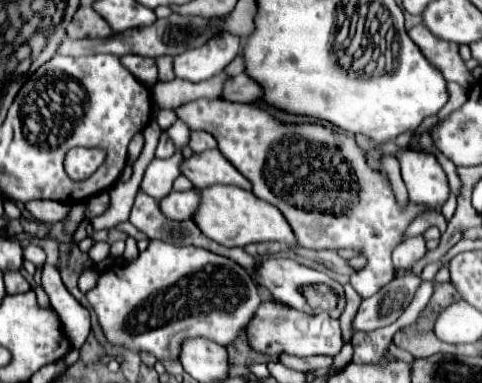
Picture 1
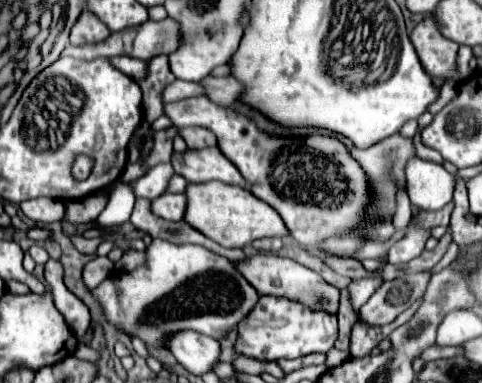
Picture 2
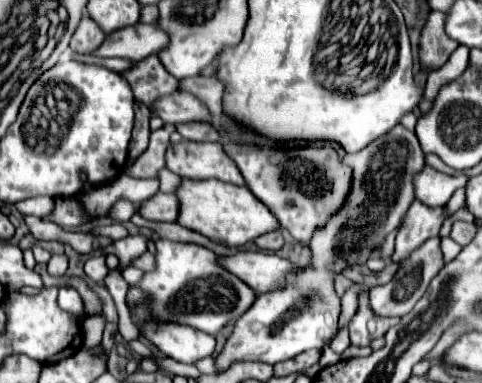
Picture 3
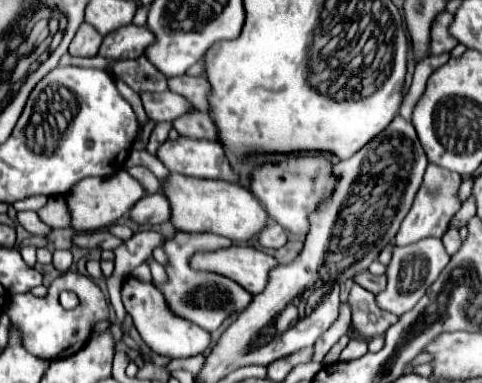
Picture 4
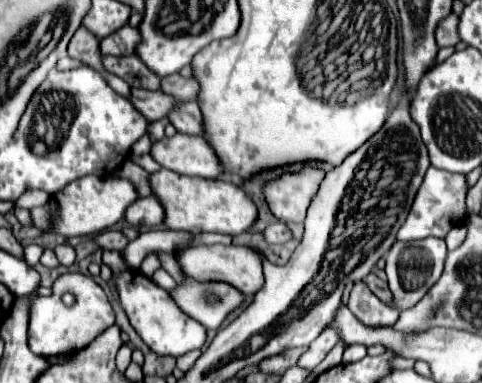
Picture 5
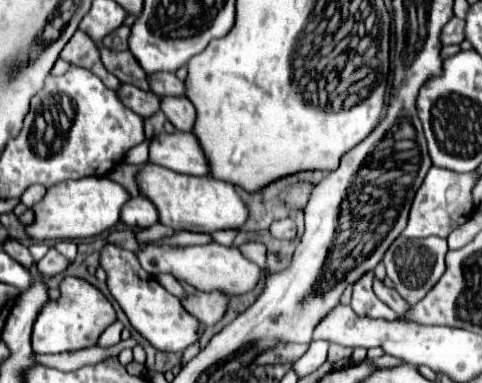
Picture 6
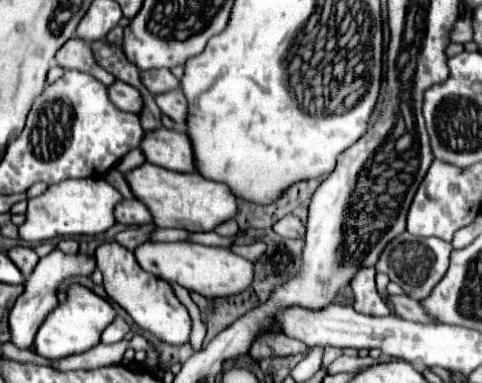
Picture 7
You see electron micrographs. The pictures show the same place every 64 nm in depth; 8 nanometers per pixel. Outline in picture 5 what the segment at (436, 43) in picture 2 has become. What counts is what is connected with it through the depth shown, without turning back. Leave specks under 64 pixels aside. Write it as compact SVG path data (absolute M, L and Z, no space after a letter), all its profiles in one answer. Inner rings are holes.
M450 14L448 18L444 18L440 22L440 28L436 30L436 42L438 42L440 48L444 48L444 46L456 46L460 42L460 36L456 32L458 22L460 22L460 18L456 14Z

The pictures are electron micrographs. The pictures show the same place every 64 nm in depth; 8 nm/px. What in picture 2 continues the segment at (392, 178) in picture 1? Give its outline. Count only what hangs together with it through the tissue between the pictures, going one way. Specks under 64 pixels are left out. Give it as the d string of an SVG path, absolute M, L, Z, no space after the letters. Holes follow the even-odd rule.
M400 190L400 192L398 192L396 202L397 207L393 218L393 225L395 227L395 231L399 231L406 228L411 220L411 202L407 192L404 190Z

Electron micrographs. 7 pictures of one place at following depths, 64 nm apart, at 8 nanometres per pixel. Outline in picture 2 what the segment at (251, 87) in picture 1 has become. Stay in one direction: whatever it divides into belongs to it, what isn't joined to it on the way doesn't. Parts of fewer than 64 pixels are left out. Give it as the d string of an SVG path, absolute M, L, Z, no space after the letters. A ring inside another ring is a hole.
M206 76L200 82L204 84L204 88L208 88L208 98L216 100L216 104L224 104L224 106L236 104L238 96L242 94L240 82L232 76L222 76L222 78Z

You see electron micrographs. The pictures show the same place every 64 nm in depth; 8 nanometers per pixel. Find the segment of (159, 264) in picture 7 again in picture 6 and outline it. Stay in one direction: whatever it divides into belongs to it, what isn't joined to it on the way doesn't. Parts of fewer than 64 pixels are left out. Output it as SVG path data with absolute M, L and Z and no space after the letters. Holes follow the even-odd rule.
M144 244L138 252L138 260L142 268L156 276L156 274L170 274L180 282L190 284L202 292L224 292L232 294L246 294L250 292L260 280L260 268L244 258L238 248L222 246L222 244L206 244L206 246L168 246L168 244Z

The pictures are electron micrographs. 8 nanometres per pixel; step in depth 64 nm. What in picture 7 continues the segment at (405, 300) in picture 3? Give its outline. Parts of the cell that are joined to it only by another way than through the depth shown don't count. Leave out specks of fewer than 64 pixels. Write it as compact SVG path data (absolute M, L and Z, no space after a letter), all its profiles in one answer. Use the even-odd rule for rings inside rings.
M402 232L402 236L396 236L386 244L376 266L380 272L388 274L392 282L402 286L410 298L424 300L430 296L432 288L444 278L444 272L448 270L450 252L452 252L452 244L440 238L424 238L424 236L420 238L420 236L412 236L410 232Z

